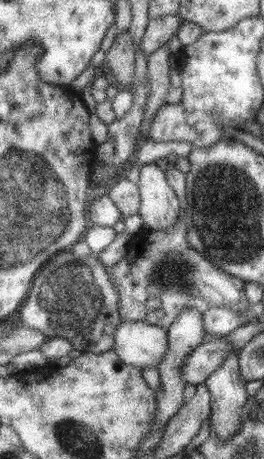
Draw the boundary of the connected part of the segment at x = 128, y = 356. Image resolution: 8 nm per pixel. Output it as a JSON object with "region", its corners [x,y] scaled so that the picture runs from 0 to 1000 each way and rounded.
{"region":[[[470,697],[436,728],[436,765],[470,789],[530,804],[591,804],[636,758],[633,717],[576,704]]]}

